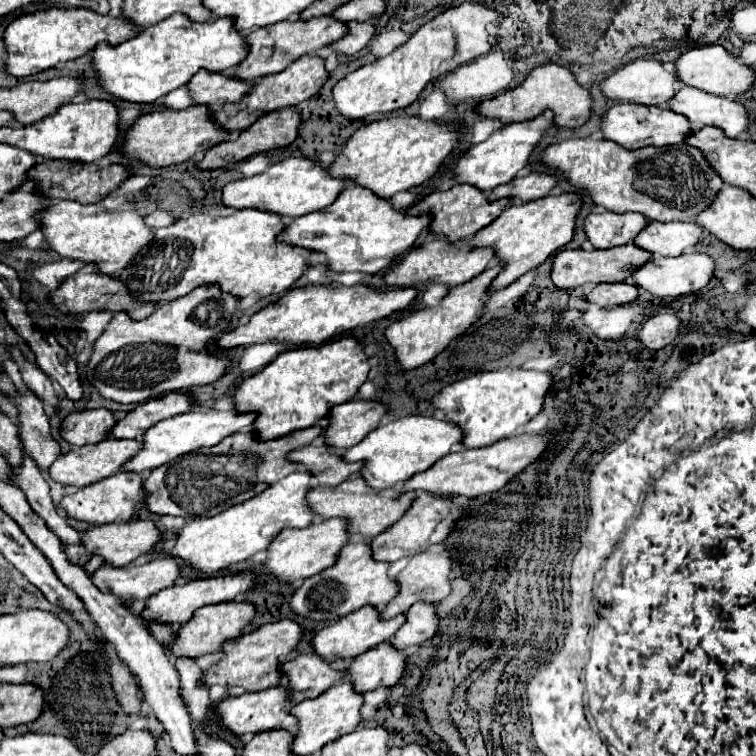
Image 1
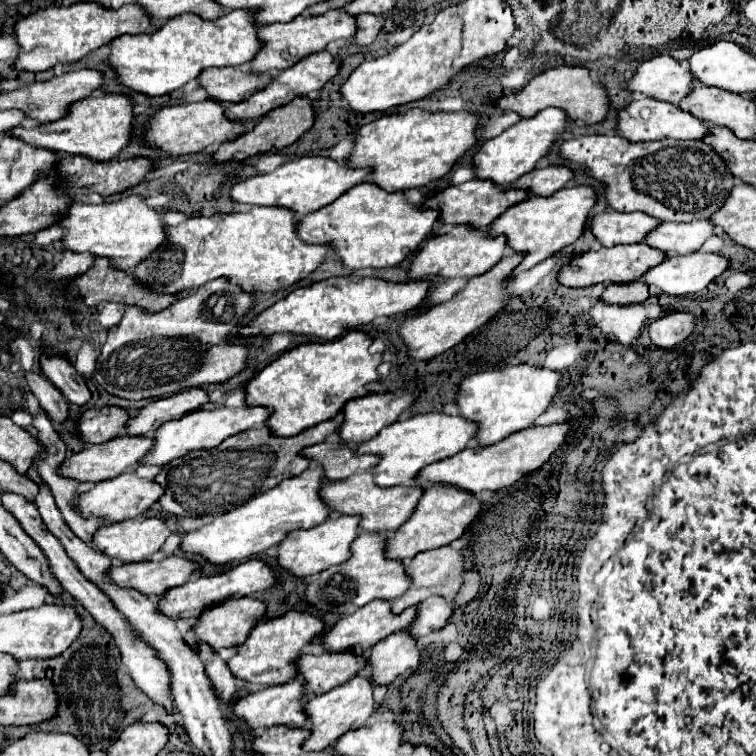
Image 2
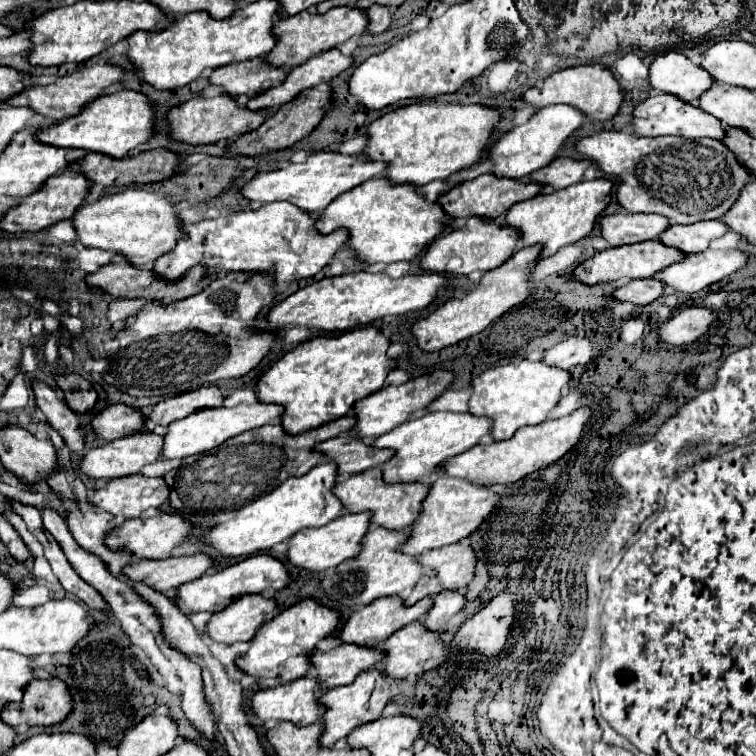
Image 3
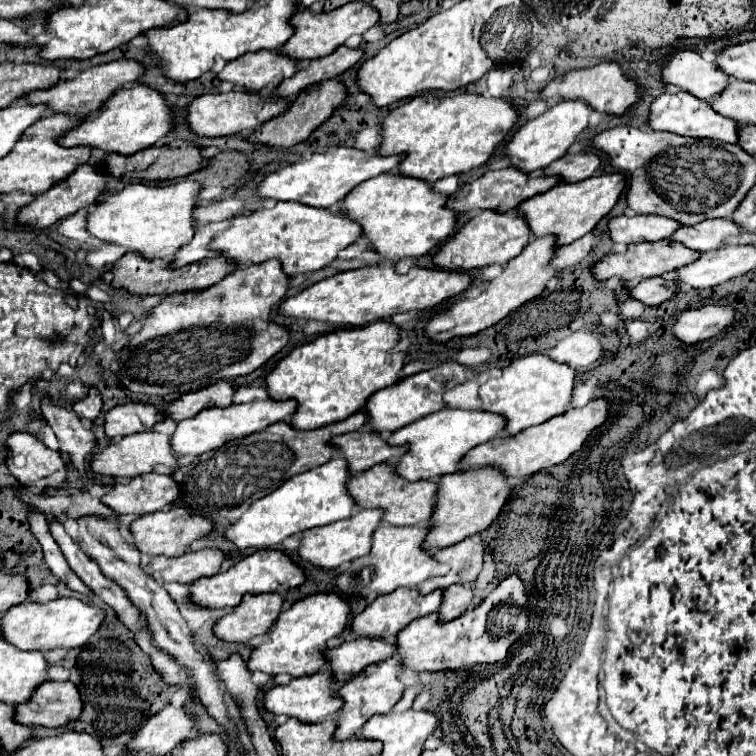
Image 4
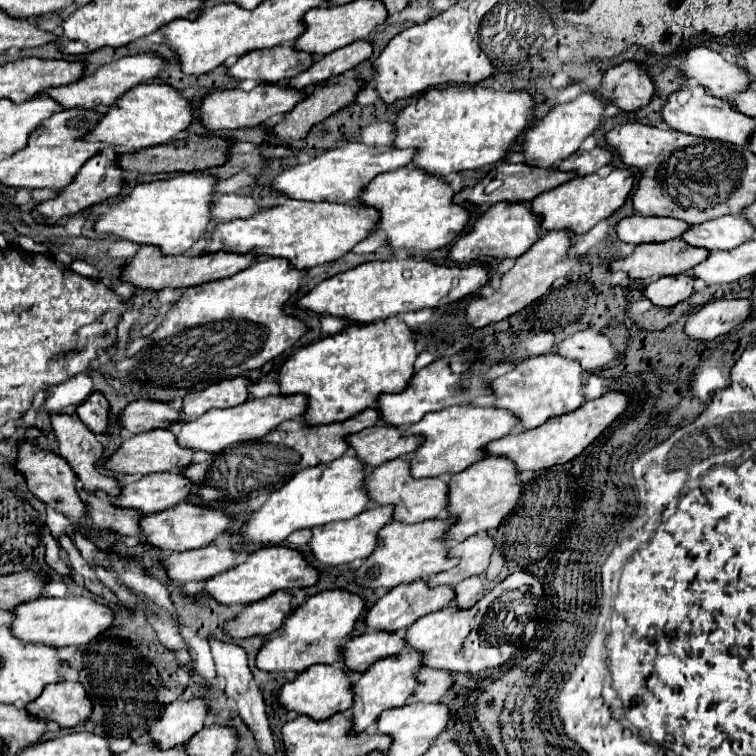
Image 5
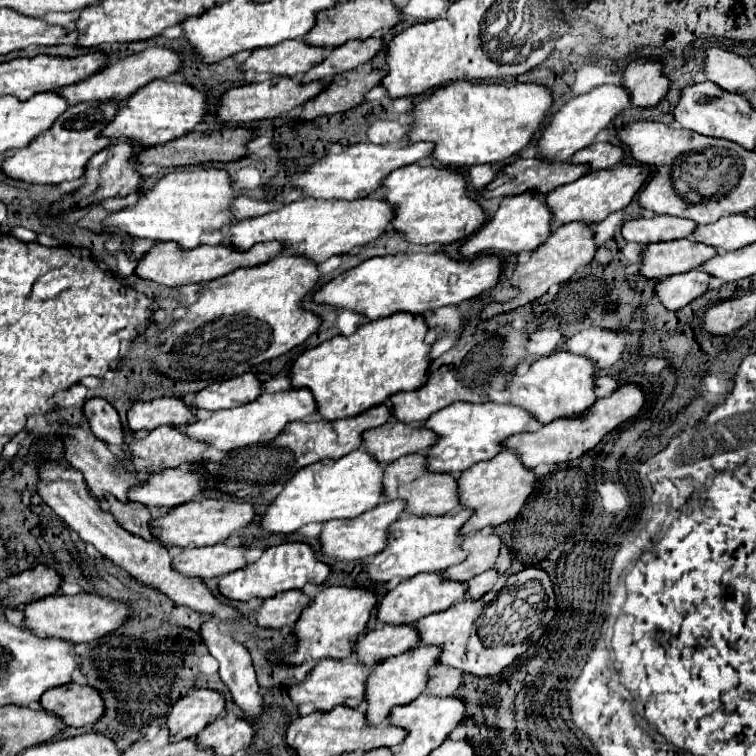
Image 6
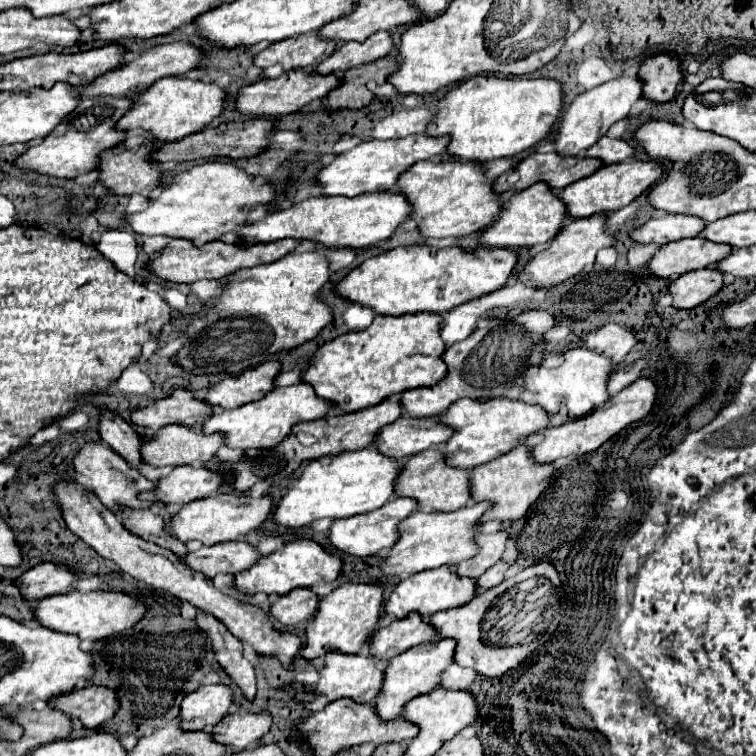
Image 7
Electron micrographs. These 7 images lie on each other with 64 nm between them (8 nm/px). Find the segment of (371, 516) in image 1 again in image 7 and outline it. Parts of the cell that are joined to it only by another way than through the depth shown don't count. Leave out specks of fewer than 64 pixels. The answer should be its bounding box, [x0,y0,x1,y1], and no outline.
[396,448,472,512]

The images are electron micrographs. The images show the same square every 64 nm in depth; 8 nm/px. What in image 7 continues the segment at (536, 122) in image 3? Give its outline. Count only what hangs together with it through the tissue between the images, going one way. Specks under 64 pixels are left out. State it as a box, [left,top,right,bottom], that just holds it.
[556,76,644,156]

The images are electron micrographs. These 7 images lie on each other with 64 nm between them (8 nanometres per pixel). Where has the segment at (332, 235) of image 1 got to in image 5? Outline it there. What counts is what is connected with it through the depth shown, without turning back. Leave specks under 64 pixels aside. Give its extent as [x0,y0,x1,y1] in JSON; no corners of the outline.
[360,164,472,252]

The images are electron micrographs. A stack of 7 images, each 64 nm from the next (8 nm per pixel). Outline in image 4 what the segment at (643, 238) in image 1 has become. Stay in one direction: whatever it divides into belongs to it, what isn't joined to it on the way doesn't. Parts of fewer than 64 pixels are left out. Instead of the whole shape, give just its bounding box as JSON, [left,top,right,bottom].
[672,218,744,252]

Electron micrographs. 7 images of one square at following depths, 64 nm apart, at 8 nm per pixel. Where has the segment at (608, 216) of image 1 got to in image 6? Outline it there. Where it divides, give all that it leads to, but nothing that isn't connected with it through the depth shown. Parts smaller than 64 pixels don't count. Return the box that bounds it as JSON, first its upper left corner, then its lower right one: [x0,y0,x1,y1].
[622,216,696,244]

